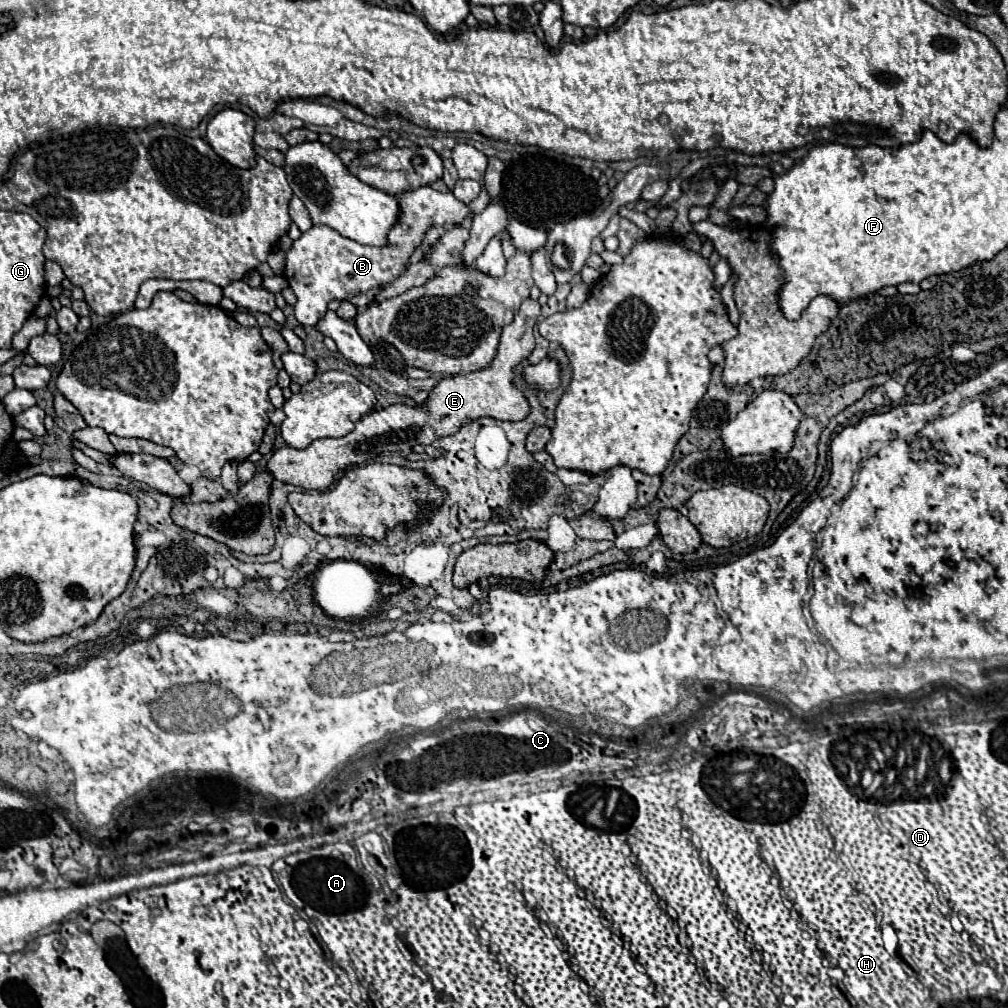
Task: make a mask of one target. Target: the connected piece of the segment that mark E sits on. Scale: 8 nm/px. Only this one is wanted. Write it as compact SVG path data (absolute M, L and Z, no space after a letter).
M527 298L519 312L515 314L515 320L503 328L501 342L497 348L497 356L491 366L463 374L463 376L451 376L441 380L435 390L431 392L431 400L425 406L405 406L405 404L393 404L383 410L369 412L365 418L361 418L355 424L355 430L341 436L341 438L321 438L315 440L305 450L295 450L289 446L277 448L273 456L267 460L267 472L285 484L293 484L305 490L325 490L335 480L335 474L339 470L345 470L353 464L363 464L369 460L375 460L379 452L397 452L397 450L409 450L417 444L433 444L437 438L453 434L463 424L477 420L481 416L491 416L497 420L523 420L529 414L529 404L521 390L513 386L513 368L523 358L527 358L535 346L533 328L541 316L541 306L537 300Z

